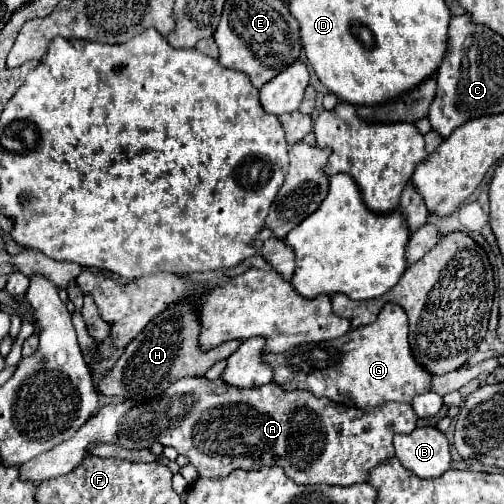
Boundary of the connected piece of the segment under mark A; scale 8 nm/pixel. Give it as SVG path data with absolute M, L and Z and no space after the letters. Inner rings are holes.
M185 377L175 381L163 395L147 401L147 403L119 403L105 405L99 409L95 417L91 417L75 437L57 445L55 449L35 457L35 461L27 461L21 467L21 479L25 481L45 481L59 475L69 473L73 467L81 463L87 455L87 445L91 441L115 443L127 449L149 449L153 443L161 443L165 447L175 447L181 455L187 455L189 461L197 467L201 477L217 479L227 477L233 469L263 469L263 467L281 467L289 479L295 483L327 483L327 485L353 485L367 483L369 471L391 457L395 457L393 435L395 433L411 433L417 425L417 415L407 403L385 403L371 411L361 411L357 407L345 407L333 403L325 397L317 399L309 391L285 391L277 383L267 383L255 389L241 389L233 385L225 385L225 381L207 381L205 377Z

